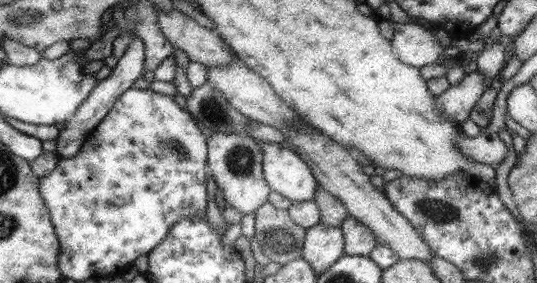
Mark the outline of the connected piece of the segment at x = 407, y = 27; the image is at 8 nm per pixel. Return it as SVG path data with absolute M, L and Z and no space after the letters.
M395 23L394 34L388 40L398 59L410 66L420 68L436 62L444 49L431 33L430 27L418 23Z

